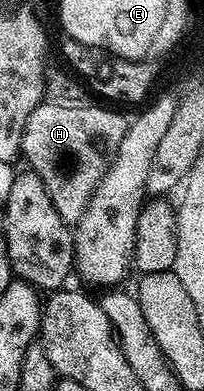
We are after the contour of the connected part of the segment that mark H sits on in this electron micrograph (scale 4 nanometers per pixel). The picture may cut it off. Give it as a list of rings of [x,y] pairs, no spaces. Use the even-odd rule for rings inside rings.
[[[44,102],[37,105],[33,114],[29,114],[29,122],[25,122],[22,159],[27,159],[26,167],[45,182],[45,190],[49,190],[49,198],[53,198],[57,214],[72,226],[79,223],[100,182],[110,170],[129,123],[128,117],[111,109],[114,107],[103,107],[107,108],[92,106],[73,110]]]

